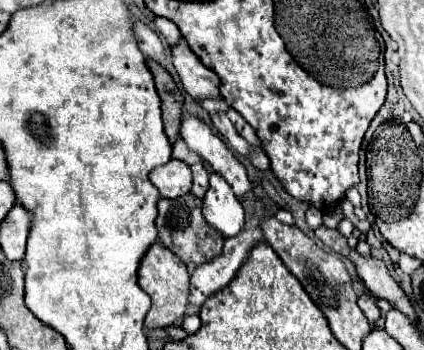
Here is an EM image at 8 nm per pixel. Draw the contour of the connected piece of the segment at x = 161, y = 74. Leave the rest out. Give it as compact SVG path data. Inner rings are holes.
M147 60L147 66L151 74L155 76L155 88L161 98L161 110L163 110L163 124L165 124L165 134L169 136L171 142L179 136L179 122L183 114L183 96L177 92L177 86L171 78L171 74L157 62Z

